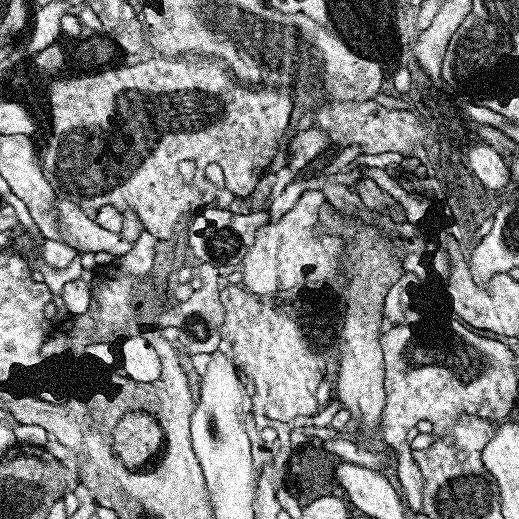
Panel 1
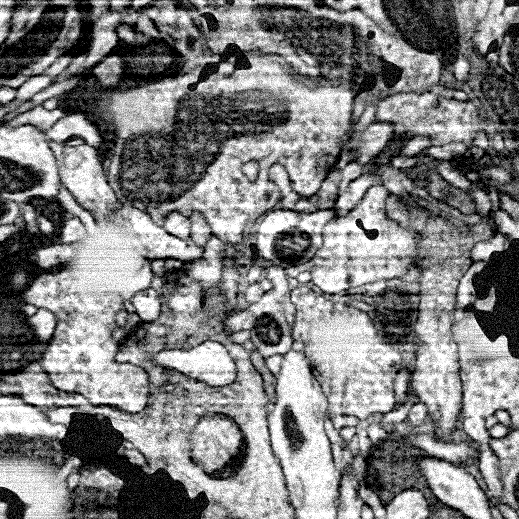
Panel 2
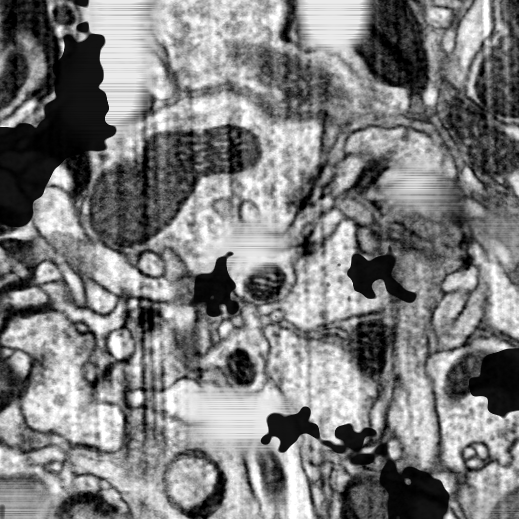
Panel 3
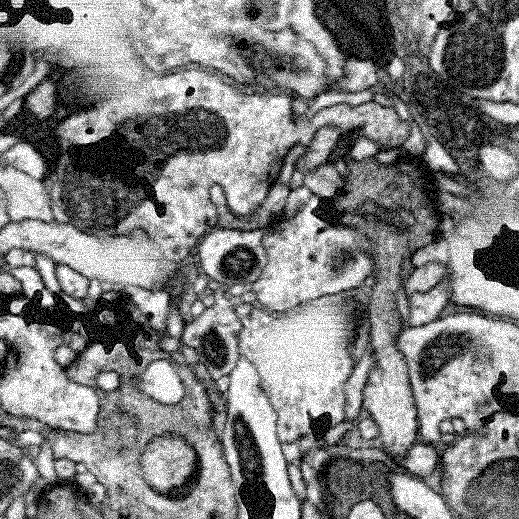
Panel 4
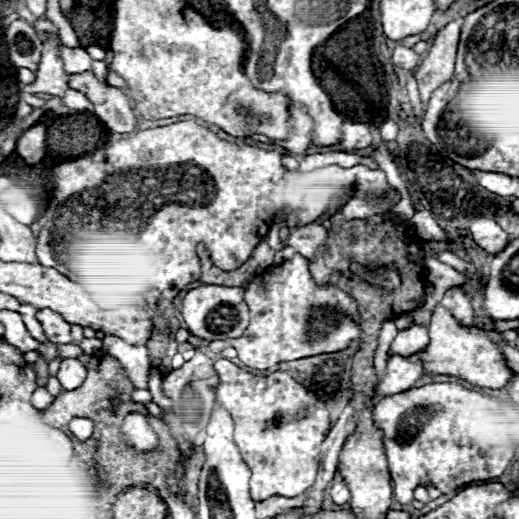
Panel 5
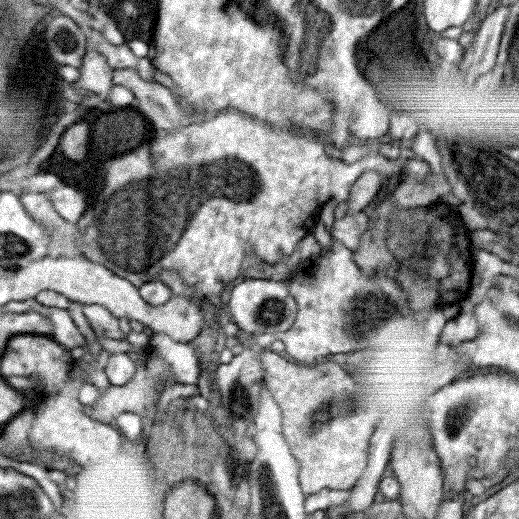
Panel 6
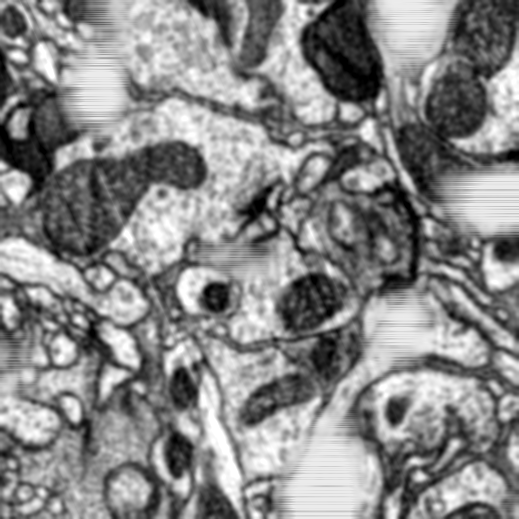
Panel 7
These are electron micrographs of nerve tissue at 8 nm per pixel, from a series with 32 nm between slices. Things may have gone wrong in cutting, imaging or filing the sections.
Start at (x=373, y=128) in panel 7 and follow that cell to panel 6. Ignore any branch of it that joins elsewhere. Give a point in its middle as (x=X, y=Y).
(x=424, y=144)

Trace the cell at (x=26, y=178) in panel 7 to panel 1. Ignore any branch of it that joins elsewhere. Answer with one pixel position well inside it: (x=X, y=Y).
(x=10, y=118)

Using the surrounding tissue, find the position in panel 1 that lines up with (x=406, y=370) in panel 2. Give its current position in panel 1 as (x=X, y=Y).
(x=331, y=376)

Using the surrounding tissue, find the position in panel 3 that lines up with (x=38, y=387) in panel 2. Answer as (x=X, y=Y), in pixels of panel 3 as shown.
(x=14, y=430)

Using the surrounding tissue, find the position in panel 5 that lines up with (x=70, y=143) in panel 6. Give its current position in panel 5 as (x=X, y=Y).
(x=25, y=146)

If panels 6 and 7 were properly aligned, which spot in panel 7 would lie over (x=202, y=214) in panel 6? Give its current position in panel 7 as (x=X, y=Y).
(x=148, y=198)

